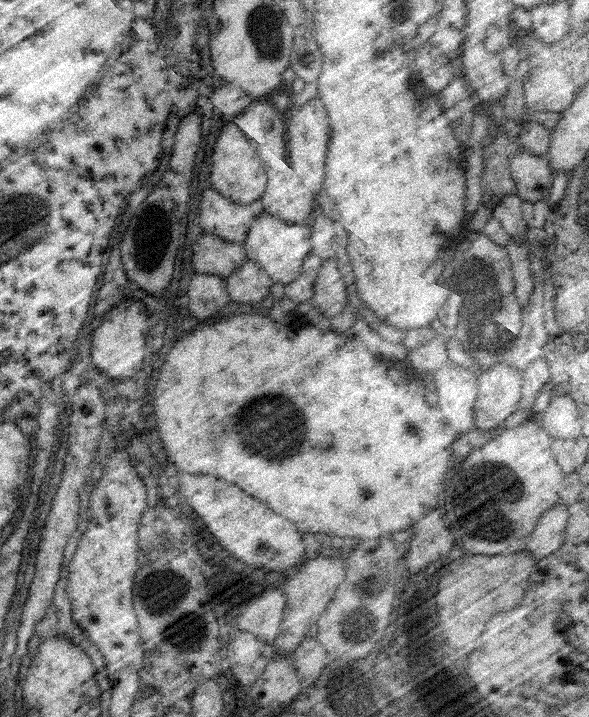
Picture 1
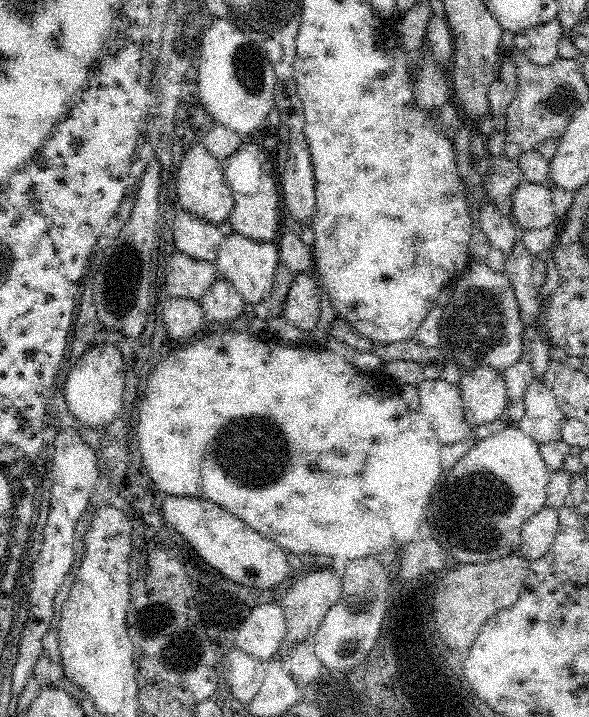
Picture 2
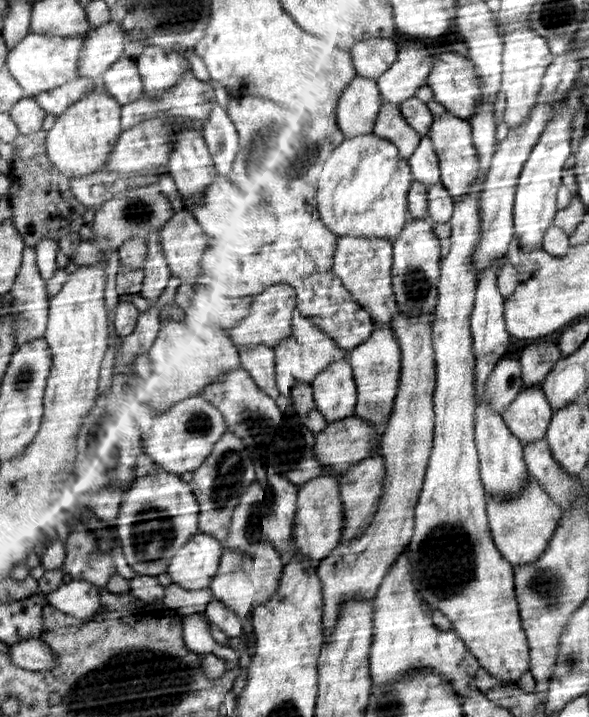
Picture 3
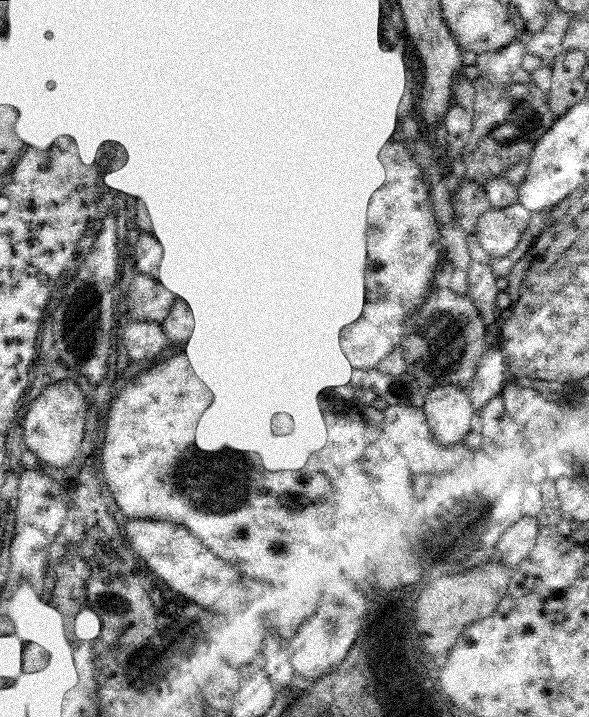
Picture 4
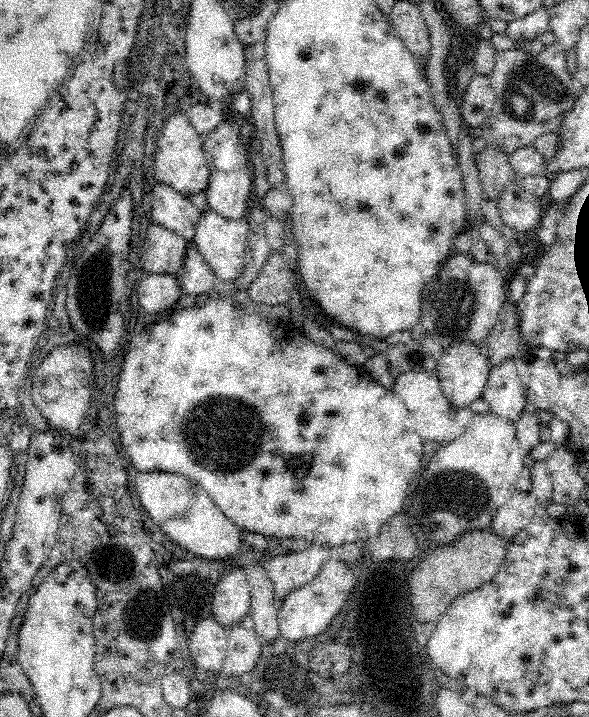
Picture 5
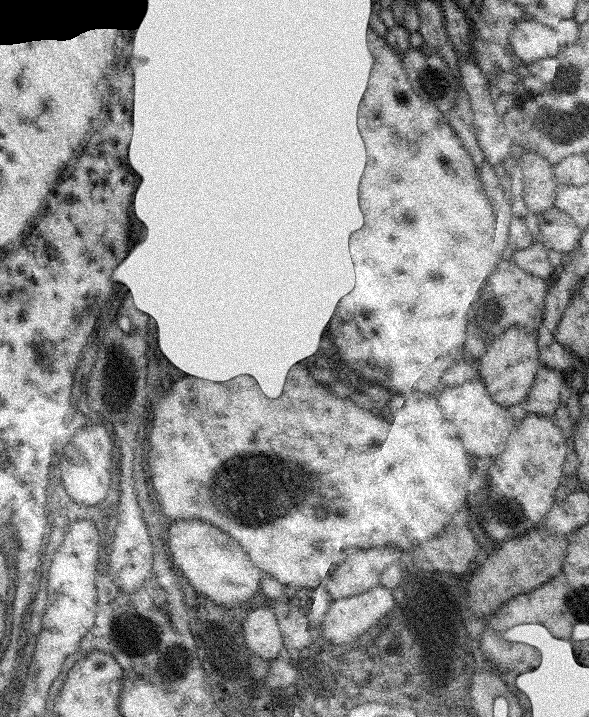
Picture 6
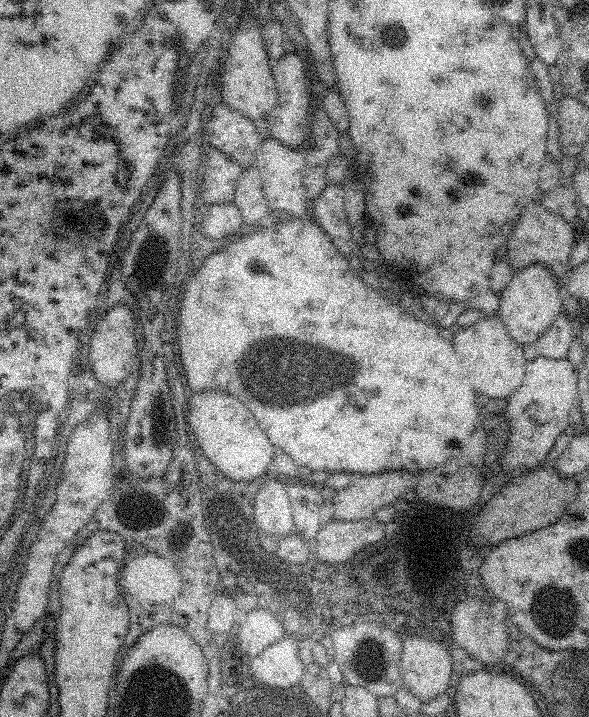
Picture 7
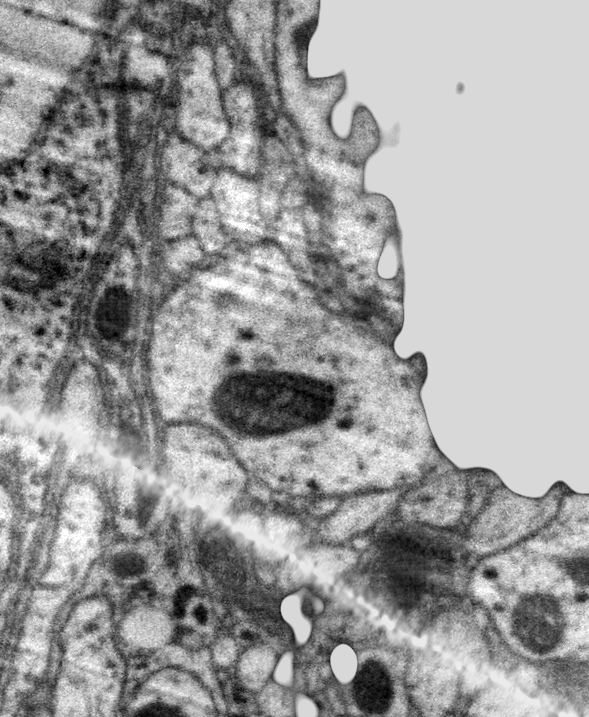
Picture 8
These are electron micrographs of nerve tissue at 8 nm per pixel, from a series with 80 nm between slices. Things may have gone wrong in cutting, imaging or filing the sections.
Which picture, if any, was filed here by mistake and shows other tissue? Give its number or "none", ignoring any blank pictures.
3

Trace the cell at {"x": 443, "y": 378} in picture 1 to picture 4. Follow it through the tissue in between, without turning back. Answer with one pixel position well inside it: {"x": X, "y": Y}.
{"x": 407, "y": 425}

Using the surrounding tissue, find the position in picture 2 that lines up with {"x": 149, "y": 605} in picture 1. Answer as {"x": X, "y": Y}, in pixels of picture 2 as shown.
{"x": 141, "y": 636}

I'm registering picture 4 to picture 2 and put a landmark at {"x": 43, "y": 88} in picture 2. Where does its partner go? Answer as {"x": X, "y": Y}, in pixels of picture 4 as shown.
{"x": 2, "y": 117}

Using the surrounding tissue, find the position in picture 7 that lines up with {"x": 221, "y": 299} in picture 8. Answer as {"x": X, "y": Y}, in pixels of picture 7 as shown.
{"x": 259, "y": 263}

